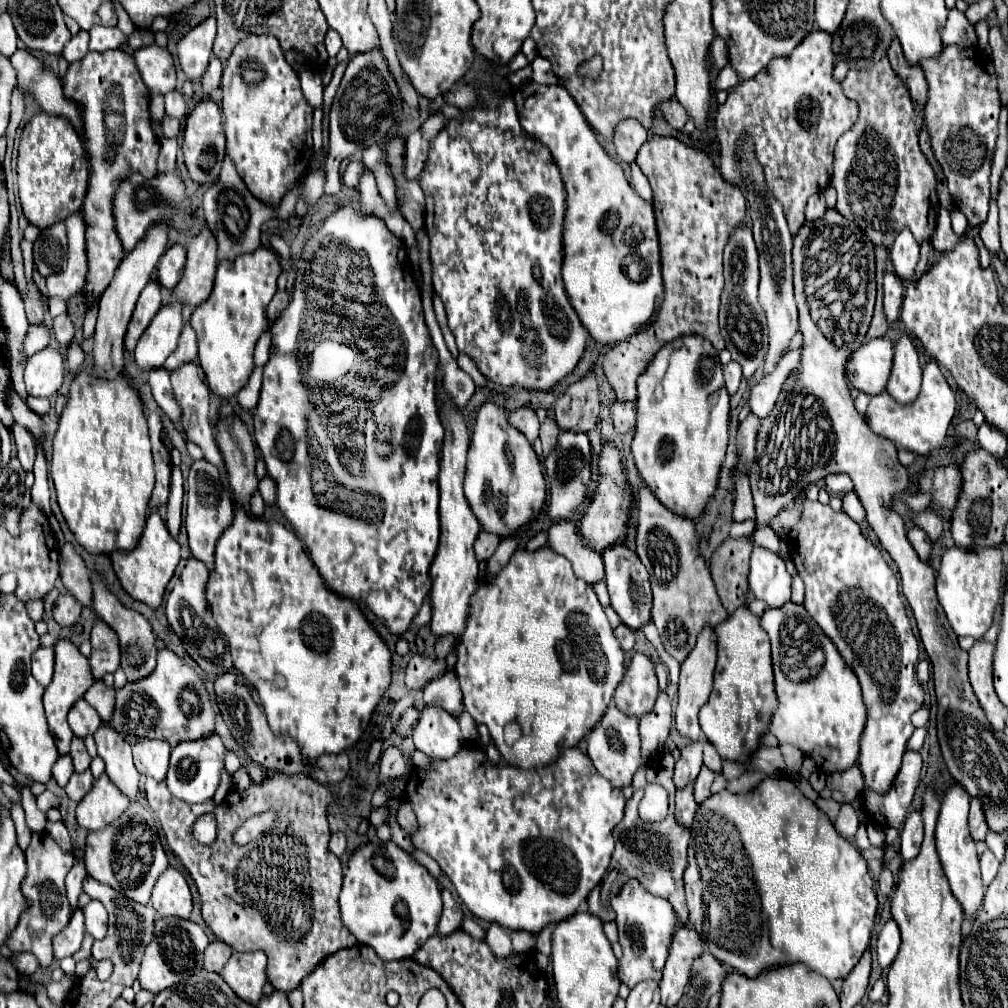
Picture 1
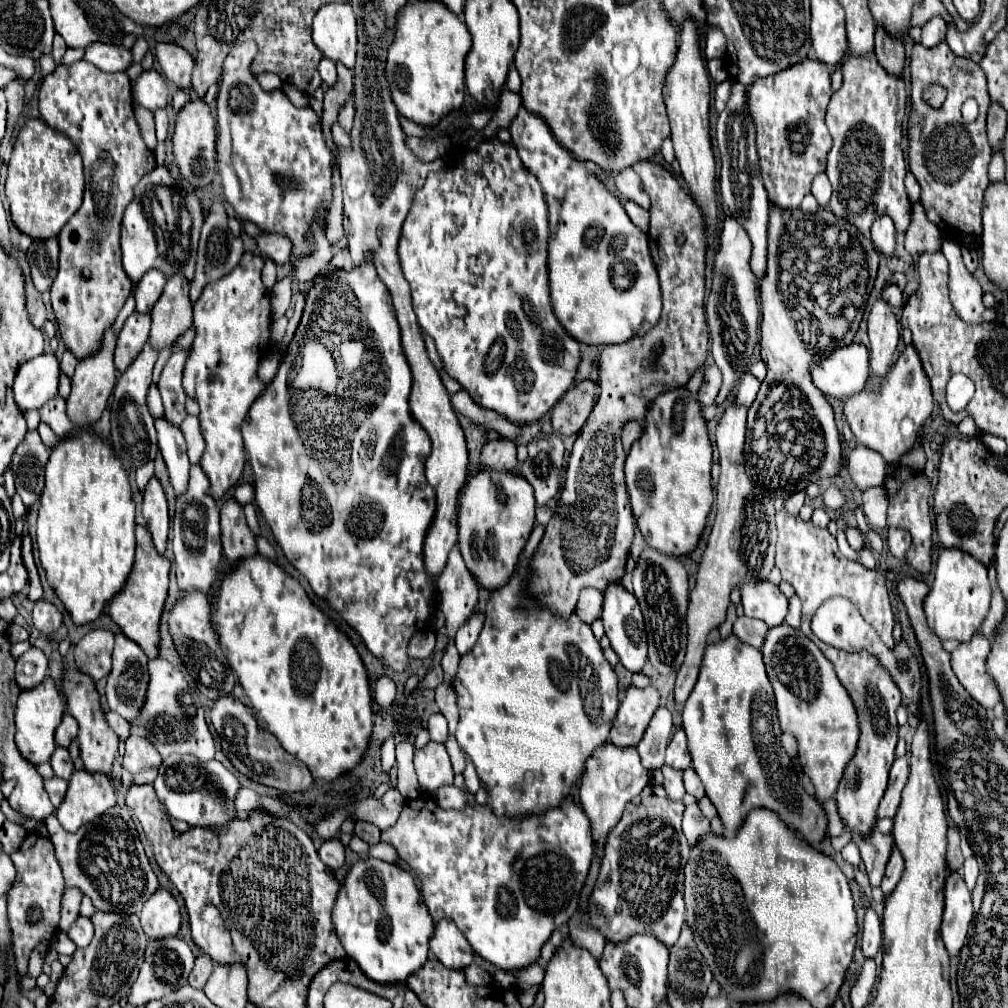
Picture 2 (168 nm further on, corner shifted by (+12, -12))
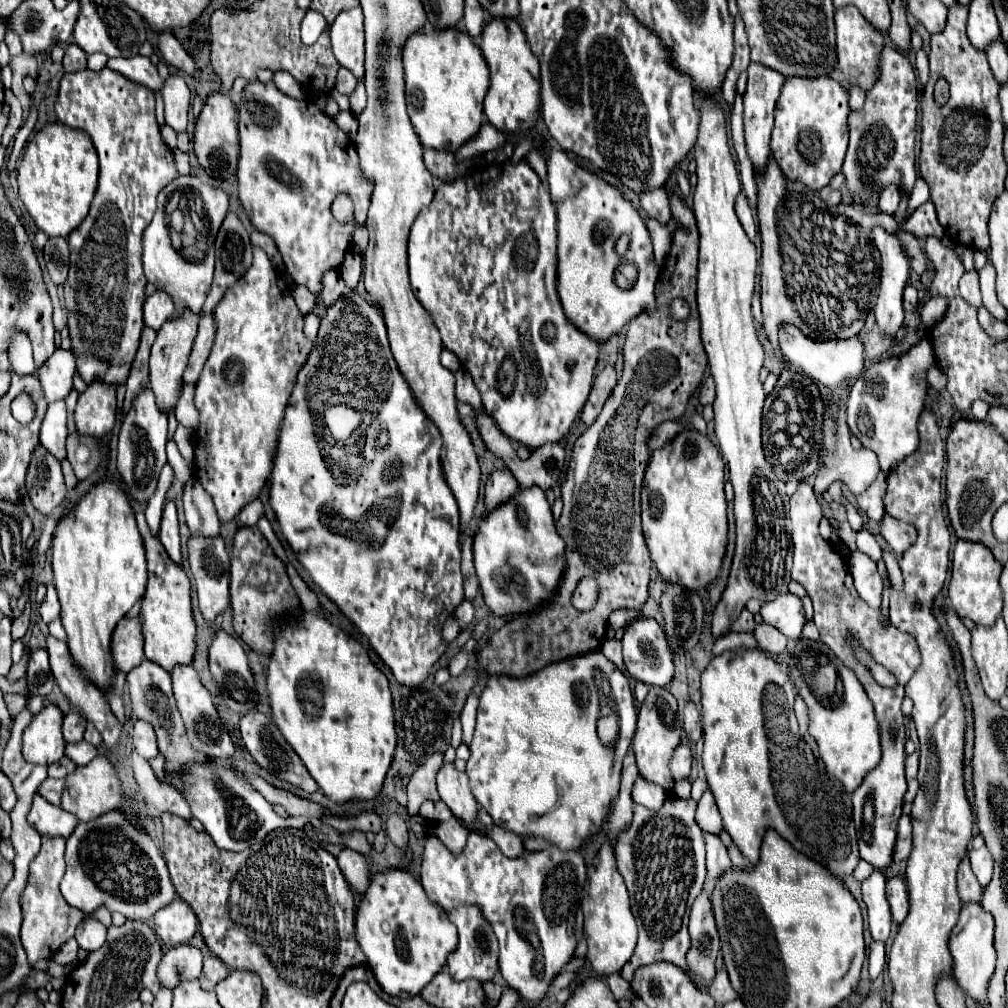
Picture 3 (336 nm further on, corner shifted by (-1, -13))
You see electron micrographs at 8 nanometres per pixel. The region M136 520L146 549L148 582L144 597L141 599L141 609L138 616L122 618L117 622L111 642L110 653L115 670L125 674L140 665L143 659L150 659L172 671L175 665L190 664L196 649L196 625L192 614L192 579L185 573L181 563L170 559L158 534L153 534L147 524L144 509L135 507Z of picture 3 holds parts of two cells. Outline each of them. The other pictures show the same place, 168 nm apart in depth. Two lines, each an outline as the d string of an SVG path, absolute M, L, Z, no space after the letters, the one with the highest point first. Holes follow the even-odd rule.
M135 507L136 520L146 549L148 582L144 597L141 599L141 609L138 615L144 638L144 656L150 661L172 671L175 665L190 664L196 649L196 625L192 614L192 579L185 573L181 563L170 559L158 534L153 534L147 524L144 509Z
M139 617L122 618L117 622L111 635L112 664L115 666L115 670L123 671L126 674L145 659L144 638Z

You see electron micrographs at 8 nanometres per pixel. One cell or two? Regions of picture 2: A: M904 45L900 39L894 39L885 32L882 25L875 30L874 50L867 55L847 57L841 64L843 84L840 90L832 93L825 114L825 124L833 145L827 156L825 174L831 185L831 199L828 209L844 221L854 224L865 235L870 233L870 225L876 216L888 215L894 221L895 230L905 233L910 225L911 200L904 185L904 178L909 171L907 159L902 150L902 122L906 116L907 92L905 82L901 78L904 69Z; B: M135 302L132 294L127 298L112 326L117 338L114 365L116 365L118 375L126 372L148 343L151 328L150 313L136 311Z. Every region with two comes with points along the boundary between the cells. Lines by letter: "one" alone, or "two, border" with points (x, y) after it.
A: two, border (873, 50), (877, 61), (890, 74), (900, 76)
B: two, border (135, 311), (123, 322), (117, 338)

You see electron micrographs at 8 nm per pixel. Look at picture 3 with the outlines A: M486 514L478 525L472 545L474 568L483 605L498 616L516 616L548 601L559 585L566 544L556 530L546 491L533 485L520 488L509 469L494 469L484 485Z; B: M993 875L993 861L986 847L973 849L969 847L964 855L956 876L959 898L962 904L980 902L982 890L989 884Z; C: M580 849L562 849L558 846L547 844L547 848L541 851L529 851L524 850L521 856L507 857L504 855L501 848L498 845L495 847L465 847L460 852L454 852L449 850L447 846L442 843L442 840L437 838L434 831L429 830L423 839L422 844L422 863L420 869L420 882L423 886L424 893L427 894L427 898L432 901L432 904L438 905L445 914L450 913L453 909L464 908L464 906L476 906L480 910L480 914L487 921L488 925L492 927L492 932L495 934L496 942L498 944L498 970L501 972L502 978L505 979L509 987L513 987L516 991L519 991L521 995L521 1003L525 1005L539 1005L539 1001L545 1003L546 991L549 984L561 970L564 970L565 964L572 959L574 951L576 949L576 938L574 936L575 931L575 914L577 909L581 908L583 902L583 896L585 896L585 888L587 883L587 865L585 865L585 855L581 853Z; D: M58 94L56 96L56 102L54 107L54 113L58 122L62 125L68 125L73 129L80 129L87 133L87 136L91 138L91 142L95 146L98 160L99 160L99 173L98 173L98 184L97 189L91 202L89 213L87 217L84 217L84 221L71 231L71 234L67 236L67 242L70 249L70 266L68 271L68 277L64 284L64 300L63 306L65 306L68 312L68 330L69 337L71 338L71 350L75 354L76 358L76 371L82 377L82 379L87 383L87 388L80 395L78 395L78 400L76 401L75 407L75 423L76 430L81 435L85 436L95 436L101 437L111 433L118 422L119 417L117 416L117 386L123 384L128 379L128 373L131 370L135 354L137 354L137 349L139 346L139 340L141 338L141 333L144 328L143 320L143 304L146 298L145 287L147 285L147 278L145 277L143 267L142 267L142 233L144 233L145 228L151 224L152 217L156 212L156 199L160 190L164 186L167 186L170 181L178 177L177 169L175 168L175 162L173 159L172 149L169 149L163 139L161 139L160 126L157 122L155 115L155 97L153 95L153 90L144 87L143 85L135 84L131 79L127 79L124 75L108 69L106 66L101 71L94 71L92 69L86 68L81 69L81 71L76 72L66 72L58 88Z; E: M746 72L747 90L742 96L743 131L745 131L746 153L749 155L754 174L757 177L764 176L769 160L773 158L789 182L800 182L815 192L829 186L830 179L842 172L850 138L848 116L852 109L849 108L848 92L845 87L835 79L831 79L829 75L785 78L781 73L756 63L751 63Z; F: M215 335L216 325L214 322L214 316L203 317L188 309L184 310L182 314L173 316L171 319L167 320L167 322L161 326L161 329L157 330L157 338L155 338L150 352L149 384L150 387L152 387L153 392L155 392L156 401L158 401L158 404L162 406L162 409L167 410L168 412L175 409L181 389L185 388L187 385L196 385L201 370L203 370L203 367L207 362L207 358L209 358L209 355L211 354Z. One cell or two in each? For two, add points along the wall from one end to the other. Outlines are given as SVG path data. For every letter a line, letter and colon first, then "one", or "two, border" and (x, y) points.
A: two, border (520, 488), (508, 500), (497, 504), (486, 512)
B: two, border (968, 854), (972, 873), (983, 888)
C: one
D: two, border (87, 384), (97, 377), (116, 386)
E: two, border (785, 78), (773, 109), (773, 126), (769, 141), (772, 157)
F: two, border (200, 316), (192, 348), (181, 377), (180, 383), (183, 387)

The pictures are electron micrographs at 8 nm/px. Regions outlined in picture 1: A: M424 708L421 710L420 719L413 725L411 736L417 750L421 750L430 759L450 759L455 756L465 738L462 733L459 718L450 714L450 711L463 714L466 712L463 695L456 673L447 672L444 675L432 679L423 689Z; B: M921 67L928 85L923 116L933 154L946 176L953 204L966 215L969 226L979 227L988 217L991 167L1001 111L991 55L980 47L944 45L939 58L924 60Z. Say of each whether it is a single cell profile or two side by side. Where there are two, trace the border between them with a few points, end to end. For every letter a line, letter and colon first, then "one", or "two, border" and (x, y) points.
A: two, border (424, 705), (430, 702), (438, 702), (449, 711)
B: one

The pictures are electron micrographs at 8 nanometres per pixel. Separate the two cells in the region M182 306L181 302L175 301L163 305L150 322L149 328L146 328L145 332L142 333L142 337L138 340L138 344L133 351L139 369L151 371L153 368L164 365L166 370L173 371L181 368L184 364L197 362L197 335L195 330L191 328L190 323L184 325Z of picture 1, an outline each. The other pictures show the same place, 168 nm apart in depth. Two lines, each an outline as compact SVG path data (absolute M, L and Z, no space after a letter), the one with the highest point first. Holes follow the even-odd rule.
M169 302L154 316L149 328L142 333L135 348L135 362L139 369L151 371L164 365L178 345L183 329L182 303Z
M190 323L183 326L181 336L178 341L174 352L168 356L166 362L164 362L164 367L166 370L176 370L184 366L184 364L189 364L190 362L197 362L198 358L198 343L197 335L194 329L191 328Z

